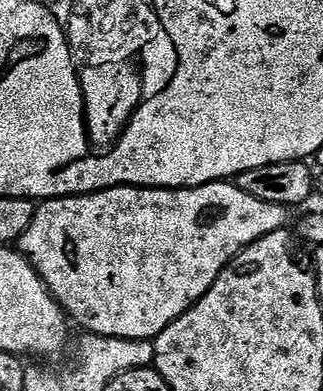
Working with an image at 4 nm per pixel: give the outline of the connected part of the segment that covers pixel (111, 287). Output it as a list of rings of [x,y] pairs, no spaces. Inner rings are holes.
[[[231,181],[211,182],[205,186],[190,186],[183,190],[158,190],[151,186],[115,186],[109,190],[96,190],[93,194],[75,194],[69,198],[49,198],[41,201],[34,212],[34,220],[30,220],[30,228],[20,237],[18,249],[28,263],[38,272],[38,276],[46,284],[46,288],[56,297],[56,303],[62,307],[73,323],[81,326],[81,331],[90,334],[101,334],[107,338],[133,338],[134,340],[154,340],[171,324],[178,320],[202,297],[218,280],[232,259],[254,244],[262,236],[272,234],[275,230],[285,229],[289,224],[289,207],[278,204],[266,204],[266,200],[258,200],[258,196],[250,196],[250,192],[242,192]]]

